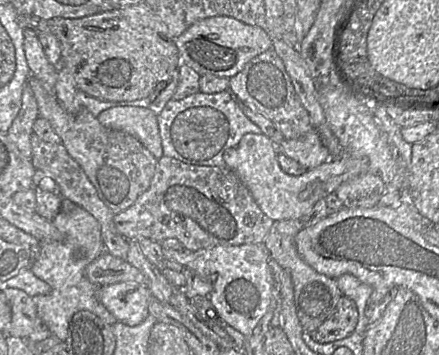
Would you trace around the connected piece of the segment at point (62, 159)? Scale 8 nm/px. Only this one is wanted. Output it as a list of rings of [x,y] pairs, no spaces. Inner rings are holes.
[[[35,134],[31,137],[31,161],[36,170],[44,171],[58,184],[62,198],[67,198],[92,214],[100,224],[101,237],[107,252],[126,260],[130,249],[130,240],[123,238],[115,228],[114,214],[99,198],[97,191],[76,160],[62,143],[47,143]]]

